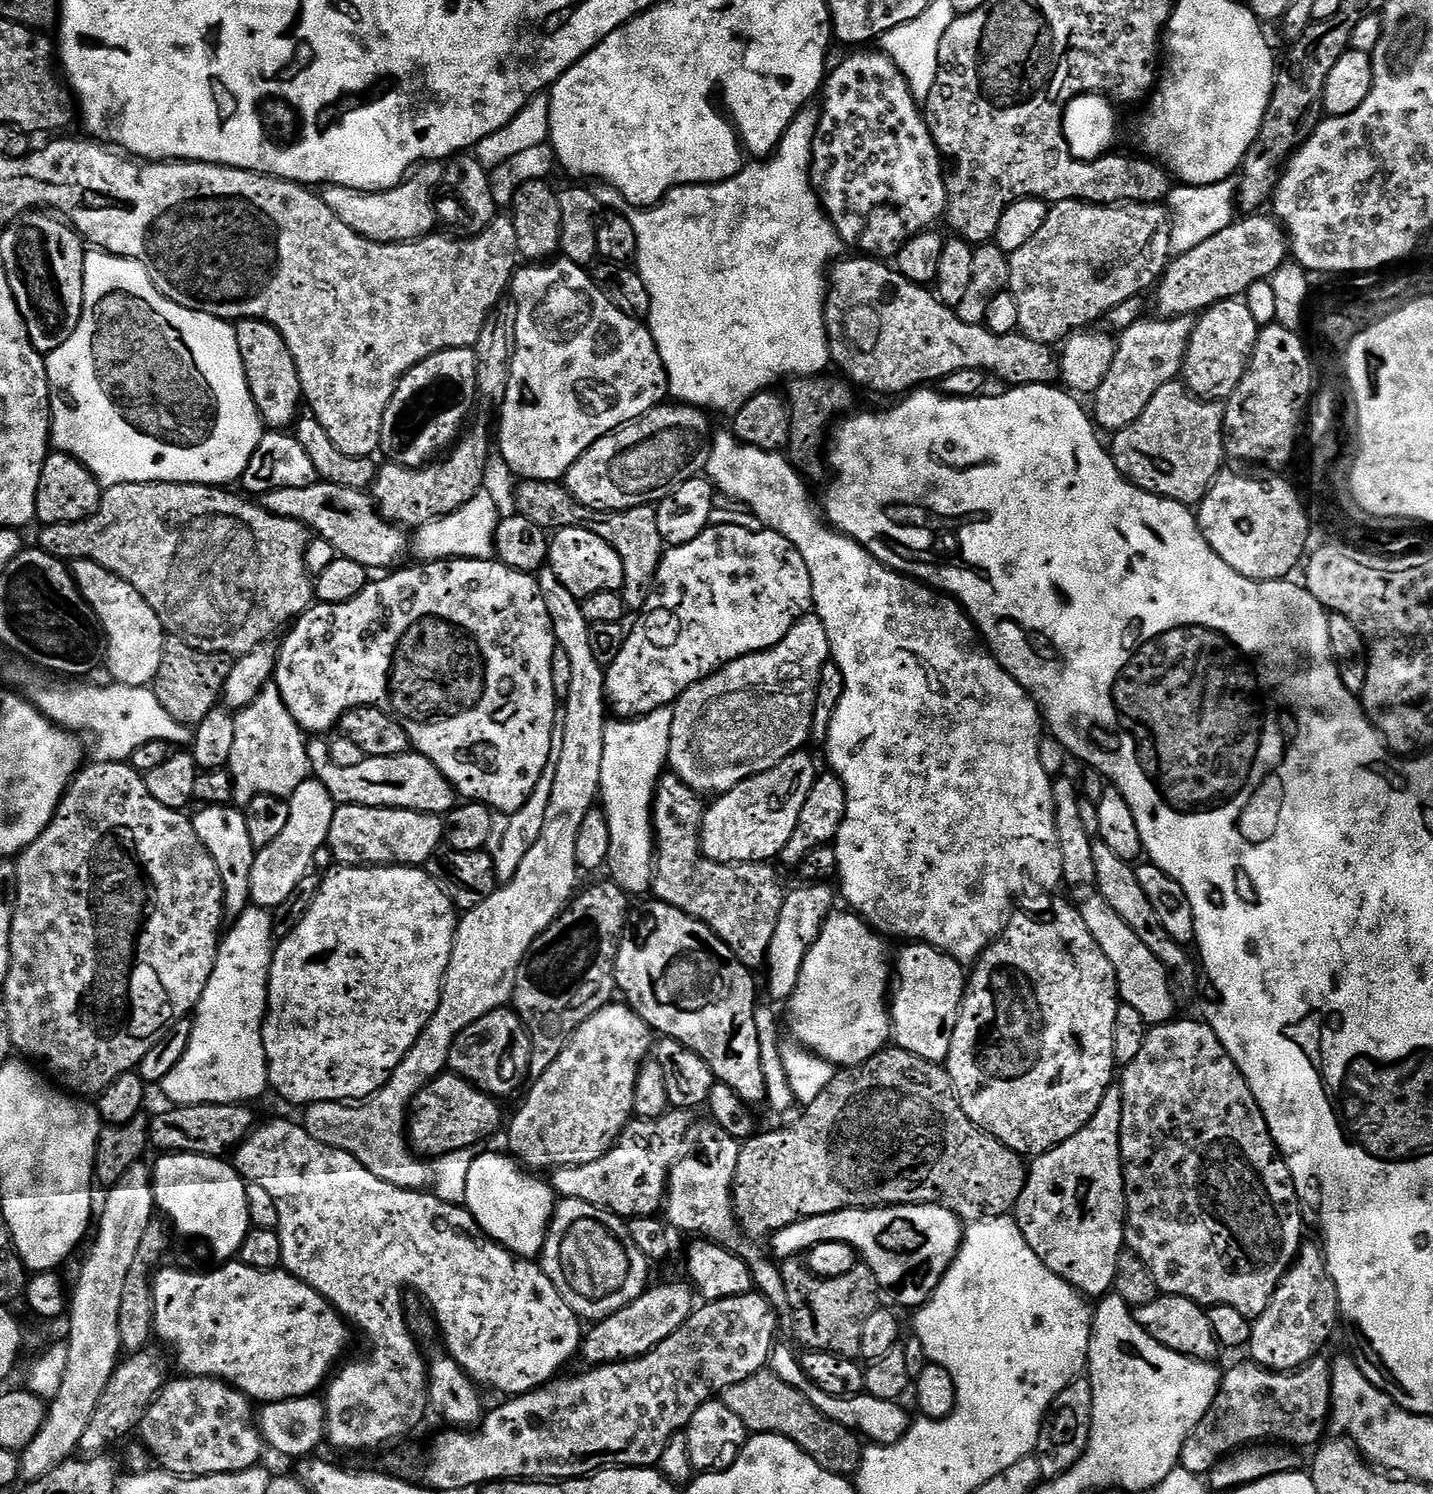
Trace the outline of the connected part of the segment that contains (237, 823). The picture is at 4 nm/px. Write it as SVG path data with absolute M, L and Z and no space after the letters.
M209 804L201 807L199 811L197 816L191 817L191 822L198 838L214 858L214 866L218 866L218 874L224 887L225 917L235 922L252 904L251 874L258 849L250 842L250 833L246 831L246 818L239 807Z

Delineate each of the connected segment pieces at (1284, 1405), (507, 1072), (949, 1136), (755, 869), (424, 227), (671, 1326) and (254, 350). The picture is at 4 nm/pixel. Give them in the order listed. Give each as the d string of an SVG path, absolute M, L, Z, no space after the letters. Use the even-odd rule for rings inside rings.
M1317 1358L1295 1372L1271 1372L1255 1362L1236 1364L1220 1377L1220 1389L1202 1422L1186 1438L1179 1467L1204 1476L1226 1456L1250 1444L1279 1442L1289 1446L1321 1443L1332 1414L1332 1365Z
M505 1006L478 1018L478 1022L466 1026L466 1030L454 1038L448 1055L448 1068L481 1092L501 1098L514 1095L520 1087L523 1089L529 1083L531 1057L532 1043L526 1026L516 1011Z
M885 1047L883 1050L875 1052L866 1062L837 1071L830 1084L822 1090L822 1094L810 1102L803 1111L804 1113L789 1128L780 1128L777 1132L762 1133L763 1131L761 1131L741 1143L738 1170L732 1187L732 1202L736 1209L739 1227L743 1231L745 1228L752 1235L749 1237L765 1236L768 1238L794 1222L814 1218L818 1214L834 1214L838 1210L850 1210L851 1208L892 1208L896 1204L940 1204L959 1216L964 1222L989 1220L1009 1215L1015 1209L1018 1198L1028 1181L1029 1165L1026 1163L1025 1157L1021 1156L1019 1152L1010 1150L1002 1142L998 1142L998 1138L982 1131L974 1122L970 1122L966 1110L962 1110L962 1106L958 1102L956 1091L952 1089L947 1067L931 1060L918 1058L904 1048Z
M665 774L656 783L652 831L658 847L651 895L659 903L674 906L710 926L747 968L763 969L786 895L780 881L781 869L772 862L719 864L706 858L702 847L706 804L700 800L701 793L686 786L675 774Z
M425 162L403 184L387 188L385 192L356 192L353 188L329 184L323 189L322 195L326 206L330 206L330 210L334 210L334 214L338 214L338 218L342 218L350 230L374 242L405 244L408 240L424 239L435 229L432 227L437 227L434 193L443 181L445 171L443 163Z
M687 1283L660 1284L649 1287L630 1306L610 1314L602 1321L593 1323L592 1328L583 1333L579 1355L584 1356L585 1365L617 1364L620 1360L636 1360L647 1352L655 1350L659 1344L666 1342L670 1334L692 1317L694 1292Z
M237 320L234 327L250 394L261 421L272 430L291 429L301 415L304 391L298 378L298 366L294 366L294 354L290 354L290 346L286 346L282 334L278 334L278 330L265 320Z

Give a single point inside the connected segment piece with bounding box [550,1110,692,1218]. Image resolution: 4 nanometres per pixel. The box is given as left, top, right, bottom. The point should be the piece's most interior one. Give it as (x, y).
(631, 1180)

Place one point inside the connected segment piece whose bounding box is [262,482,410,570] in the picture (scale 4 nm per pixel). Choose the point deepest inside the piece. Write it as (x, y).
(349, 519)

